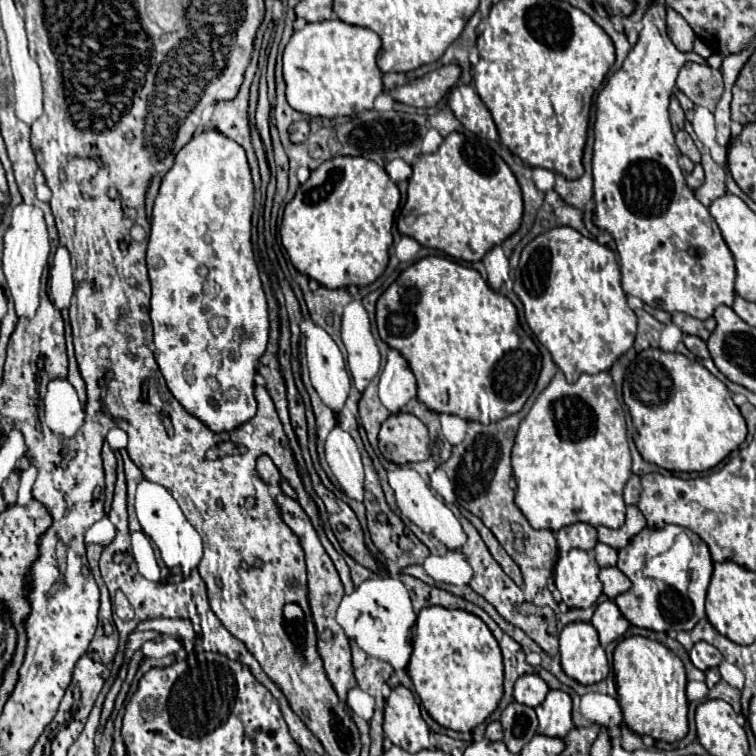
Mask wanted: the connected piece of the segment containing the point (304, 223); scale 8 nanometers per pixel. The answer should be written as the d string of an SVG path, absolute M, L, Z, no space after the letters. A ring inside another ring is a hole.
M332 157L314 169L284 209L282 245L292 265L328 289L374 283L388 265L400 191L384 167L364 157Z

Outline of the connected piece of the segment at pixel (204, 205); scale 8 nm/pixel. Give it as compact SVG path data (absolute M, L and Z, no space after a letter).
M216 131L194 135L164 175L152 211L148 273L152 281L152 327L156 363L170 393L210 431L234 431L256 415L254 373L268 343L268 307L250 243L254 185L244 149Z

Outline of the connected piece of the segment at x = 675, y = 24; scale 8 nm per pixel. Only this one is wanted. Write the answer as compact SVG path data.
M668 9L668 35L672 35L672 43L676 43L678 51L692 51L692 41L696 35L684 17L672 9Z

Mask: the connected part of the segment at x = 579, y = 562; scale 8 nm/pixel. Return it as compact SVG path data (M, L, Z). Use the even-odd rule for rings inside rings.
M572 549L560 555L556 563L556 589L562 601L568 607L592 607L602 593L598 571L600 567L588 551Z

